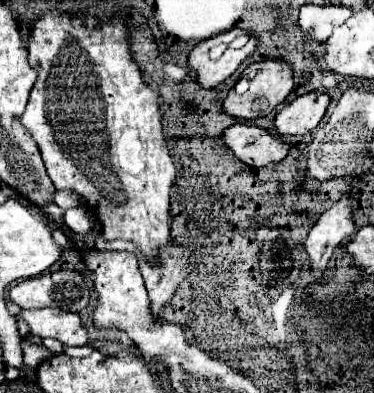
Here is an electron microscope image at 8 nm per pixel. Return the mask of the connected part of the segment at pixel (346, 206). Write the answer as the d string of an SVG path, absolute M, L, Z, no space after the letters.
M343 196L337 204L325 210L323 216L317 220L317 224L311 228L305 242L305 250L311 258L313 276L321 276L333 250L343 240L355 234L357 226L353 222L353 210L355 210L353 196Z

